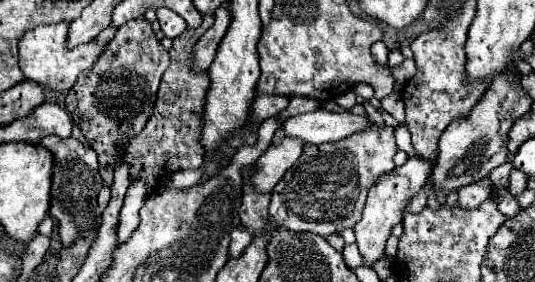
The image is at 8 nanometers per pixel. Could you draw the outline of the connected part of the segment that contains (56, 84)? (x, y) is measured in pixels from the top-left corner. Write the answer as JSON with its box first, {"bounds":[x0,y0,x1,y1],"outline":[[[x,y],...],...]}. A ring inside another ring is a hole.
{"bounds":[19,22,105,92],"outline":[[[69,22],[43,24],[25,32],[25,36],[19,42],[19,66],[29,80],[37,82],[43,88],[67,92],[75,84],[75,78],[81,72],[89,72],[95,60],[105,52],[105,44],[99,44],[97,40],[91,40],[75,48],[67,48],[67,32],[69,32]]]}

